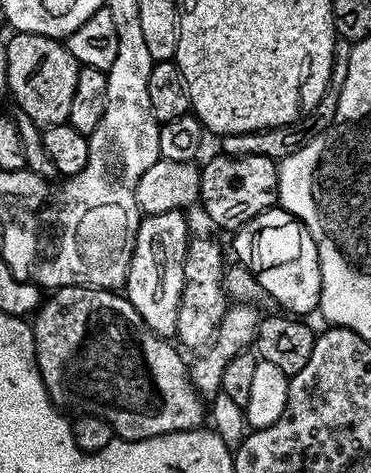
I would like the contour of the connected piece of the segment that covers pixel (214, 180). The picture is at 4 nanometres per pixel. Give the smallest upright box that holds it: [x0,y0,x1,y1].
[199,154,279,228]

